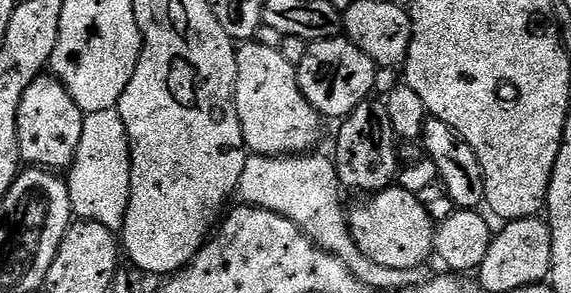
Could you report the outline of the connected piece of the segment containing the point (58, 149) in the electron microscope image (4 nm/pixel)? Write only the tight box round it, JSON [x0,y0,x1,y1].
[18,75,85,171]

